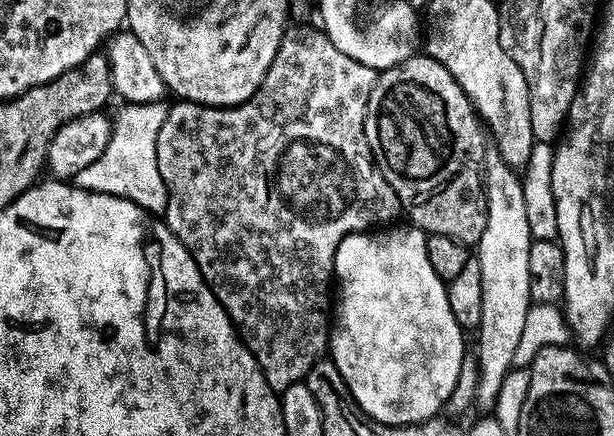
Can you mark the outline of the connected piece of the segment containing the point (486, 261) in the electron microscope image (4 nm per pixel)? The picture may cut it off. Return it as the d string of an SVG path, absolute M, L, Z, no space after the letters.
M496 150L485 153L483 165L485 201L487 202L487 230L475 245L475 259L483 274L483 318L475 330L477 336L477 398L476 407L493 410L499 398L500 386L514 367L515 350L527 322L531 298L530 255L533 237L527 226L527 206L523 206L522 177L507 166Z

